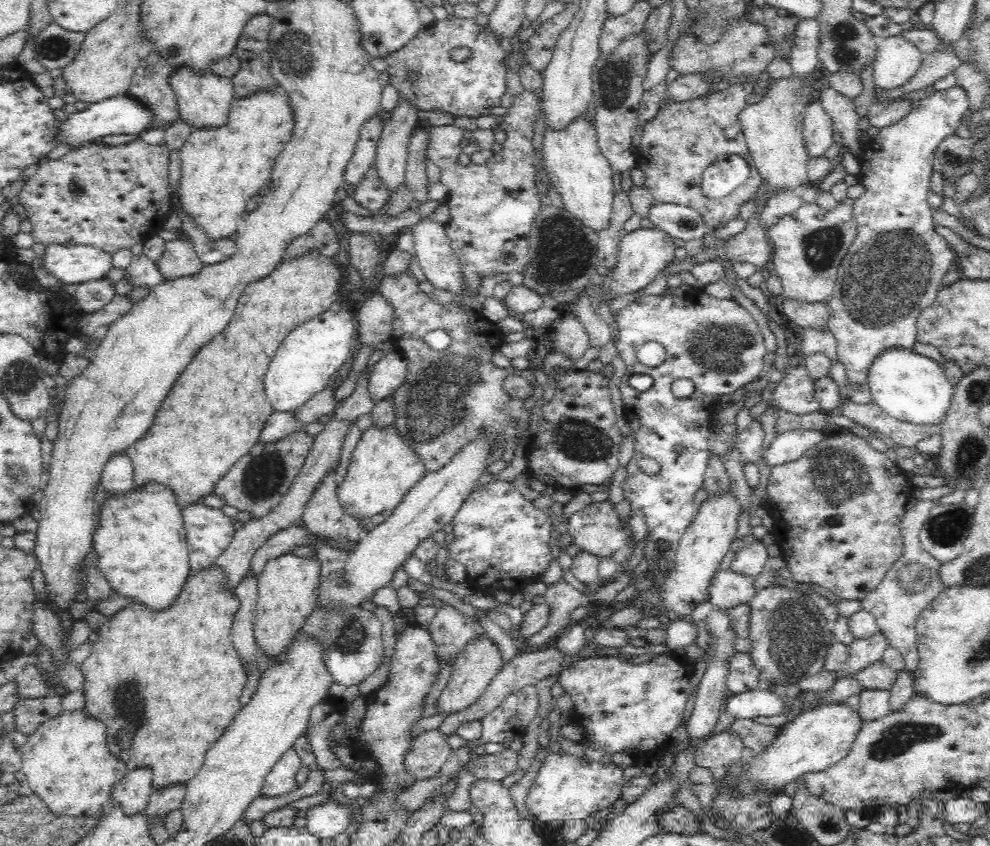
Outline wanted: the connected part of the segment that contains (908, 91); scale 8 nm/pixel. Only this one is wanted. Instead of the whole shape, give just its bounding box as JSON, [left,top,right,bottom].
[876,49,960,102]

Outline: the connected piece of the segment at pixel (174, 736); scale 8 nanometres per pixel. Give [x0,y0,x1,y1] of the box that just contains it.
[79,565,249,791]

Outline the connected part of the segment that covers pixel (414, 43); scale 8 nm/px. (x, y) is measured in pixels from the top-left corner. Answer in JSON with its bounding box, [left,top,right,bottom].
[385,15,507,116]

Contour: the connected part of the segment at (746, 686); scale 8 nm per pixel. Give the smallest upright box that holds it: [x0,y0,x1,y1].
[726,652,760,694]

